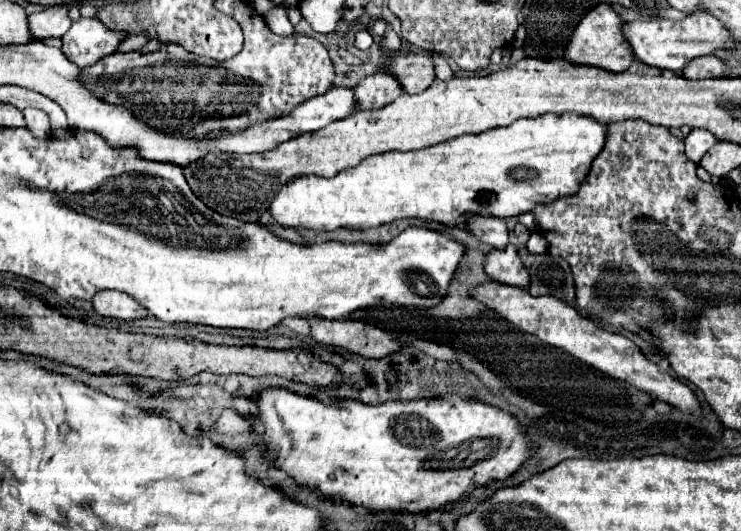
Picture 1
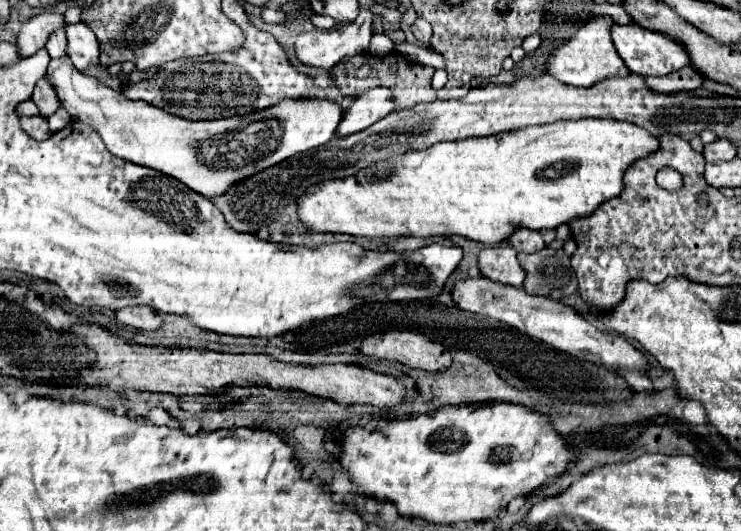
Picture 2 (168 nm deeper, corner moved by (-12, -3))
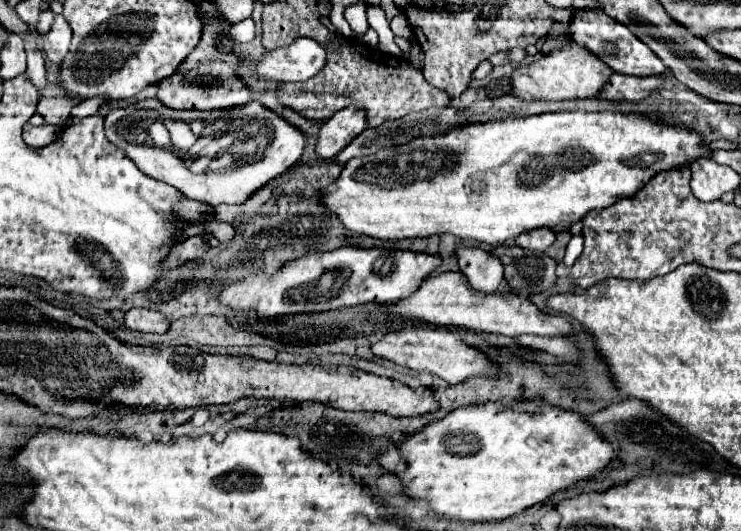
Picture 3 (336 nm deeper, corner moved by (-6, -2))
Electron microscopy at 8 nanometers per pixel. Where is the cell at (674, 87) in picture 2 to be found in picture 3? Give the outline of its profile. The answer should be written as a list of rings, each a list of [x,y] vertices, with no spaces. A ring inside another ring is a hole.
[[[612,74],[610,80],[602,86],[602,92],[598,94],[598,98],[602,98],[602,100],[644,100],[662,82],[664,82],[662,76],[638,78],[638,76]]]

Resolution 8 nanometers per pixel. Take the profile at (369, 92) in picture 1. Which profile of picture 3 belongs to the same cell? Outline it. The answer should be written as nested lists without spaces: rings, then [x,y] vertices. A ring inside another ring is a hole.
[[[348,106],[338,110],[330,120],[326,120],[318,132],[316,156],[320,160],[332,160],[344,146],[348,146],[366,128],[364,112],[358,106]]]

